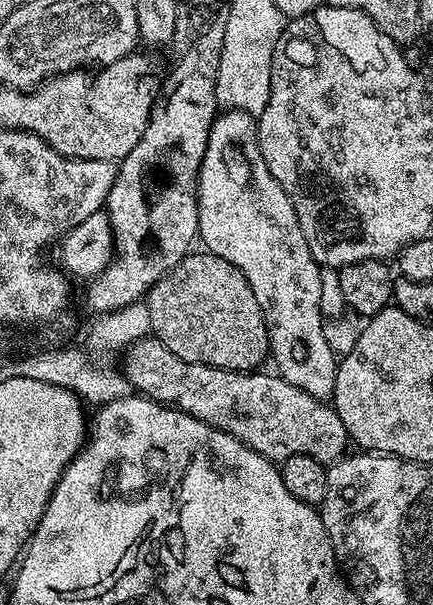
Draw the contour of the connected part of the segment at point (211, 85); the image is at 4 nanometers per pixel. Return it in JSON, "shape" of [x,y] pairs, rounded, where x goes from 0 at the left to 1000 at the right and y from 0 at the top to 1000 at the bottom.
{"shape":[[[490,30],[480,36],[478,46],[457,53],[448,60],[450,66],[434,74],[423,84],[423,93],[404,104],[404,112],[374,132],[365,157],[358,159],[358,174],[349,180],[349,192],[335,207],[335,220],[326,220],[326,233],[316,233],[316,240],[307,240],[307,246],[273,271],[266,298],[261,299],[261,312],[252,312],[252,326],[242,337],[242,347],[252,365],[256,367],[256,383],[266,393],[266,418],[254,438],[242,443],[231,455],[219,456],[199,469],[201,474],[201,507],[210,514],[219,514],[222,522],[252,519],[303,502],[319,502],[323,496],[337,489],[339,479],[349,476],[381,451],[397,448],[423,430],[425,421],[443,413],[441,400],[453,400],[460,385],[460,281],[469,271],[469,261],[478,251],[483,240],[483,213],[492,207],[497,192],[508,182],[501,167],[501,107],[510,107],[510,74],[520,74],[520,41],[522,30]]]}

